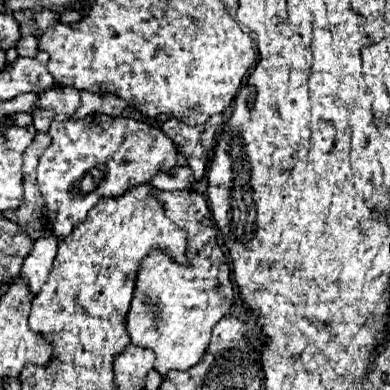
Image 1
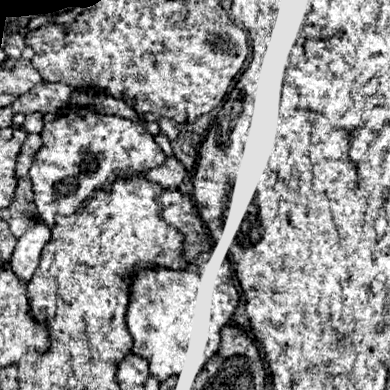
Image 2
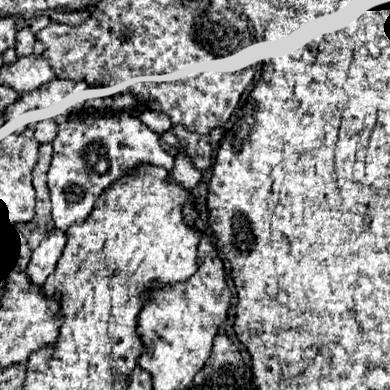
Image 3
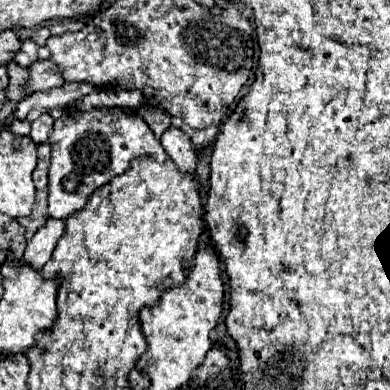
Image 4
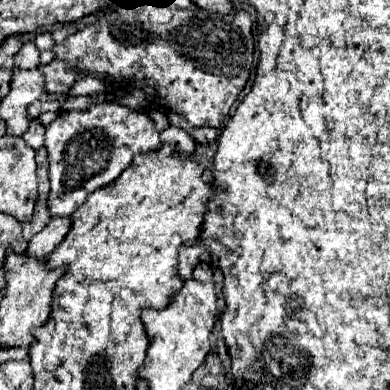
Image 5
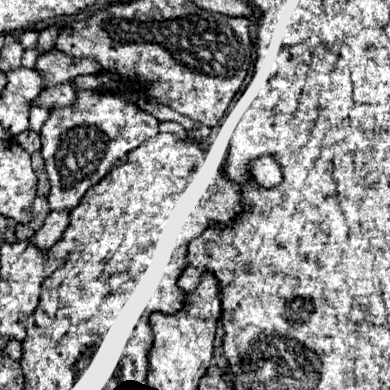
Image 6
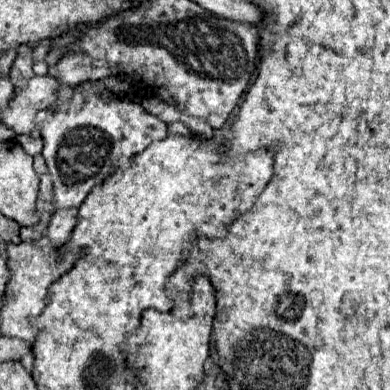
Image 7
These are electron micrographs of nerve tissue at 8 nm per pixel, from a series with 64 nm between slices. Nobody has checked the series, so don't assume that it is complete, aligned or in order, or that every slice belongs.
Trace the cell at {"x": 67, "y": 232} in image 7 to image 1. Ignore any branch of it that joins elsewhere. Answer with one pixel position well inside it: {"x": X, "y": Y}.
{"x": 37, "y": 266}

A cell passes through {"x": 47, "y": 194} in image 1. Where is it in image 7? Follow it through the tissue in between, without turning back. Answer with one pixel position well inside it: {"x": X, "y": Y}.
{"x": 83, "y": 138}

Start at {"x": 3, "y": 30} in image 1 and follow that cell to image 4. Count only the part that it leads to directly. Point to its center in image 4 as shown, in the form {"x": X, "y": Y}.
{"x": 3, "y": 53}

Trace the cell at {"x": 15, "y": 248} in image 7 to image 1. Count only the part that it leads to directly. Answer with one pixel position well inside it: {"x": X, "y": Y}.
{"x": 4, "y": 343}

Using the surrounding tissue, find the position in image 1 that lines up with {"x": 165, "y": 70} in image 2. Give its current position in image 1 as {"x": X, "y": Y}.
{"x": 174, "y": 72}

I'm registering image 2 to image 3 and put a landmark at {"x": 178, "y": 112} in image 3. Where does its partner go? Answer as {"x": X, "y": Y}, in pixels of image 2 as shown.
{"x": 166, "y": 106}

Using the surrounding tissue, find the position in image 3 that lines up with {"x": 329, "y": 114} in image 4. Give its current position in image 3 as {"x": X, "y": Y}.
{"x": 332, "y": 120}

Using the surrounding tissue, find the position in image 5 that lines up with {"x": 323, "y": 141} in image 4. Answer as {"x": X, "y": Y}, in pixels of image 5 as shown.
{"x": 323, "y": 141}

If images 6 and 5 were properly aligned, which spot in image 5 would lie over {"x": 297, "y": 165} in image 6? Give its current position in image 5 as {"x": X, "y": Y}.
{"x": 290, "y": 161}

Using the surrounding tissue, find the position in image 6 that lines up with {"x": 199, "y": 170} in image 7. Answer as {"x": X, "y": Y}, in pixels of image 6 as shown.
{"x": 193, "y": 167}

